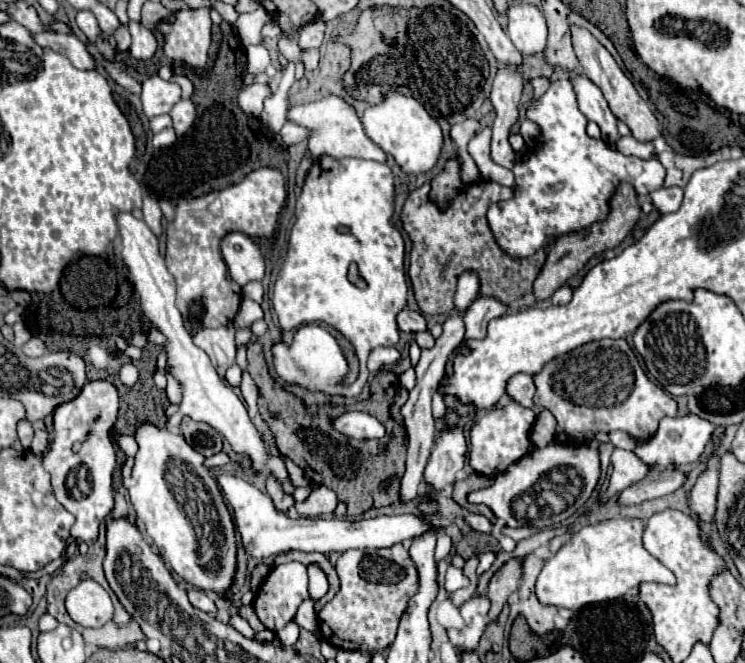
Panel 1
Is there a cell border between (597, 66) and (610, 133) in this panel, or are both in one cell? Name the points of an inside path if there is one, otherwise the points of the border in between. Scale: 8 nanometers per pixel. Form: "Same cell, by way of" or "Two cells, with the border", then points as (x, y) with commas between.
Two cells, with the border (580, 73), (583, 73), (593, 84), (599, 87), (605, 100), (608, 102), (611, 112), (618, 119)

